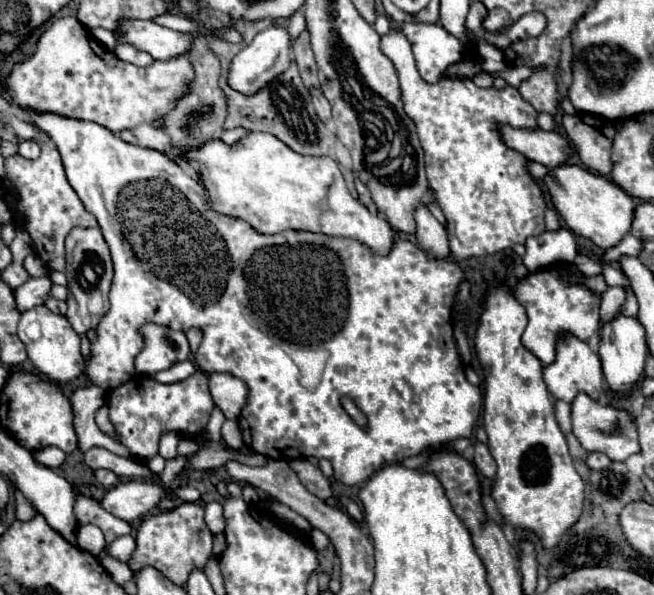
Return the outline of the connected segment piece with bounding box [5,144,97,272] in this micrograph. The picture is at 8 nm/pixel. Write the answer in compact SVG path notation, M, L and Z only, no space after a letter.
M41 144L41 156L35 160L27 160L19 154L5 160L7 178L13 182L9 200L19 218L23 220L27 232L33 240L33 250L47 266L47 270L65 270L65 236L73 228L91 228L97 226L97 220L85 210L83 202L67 182L61 156L55 146Z

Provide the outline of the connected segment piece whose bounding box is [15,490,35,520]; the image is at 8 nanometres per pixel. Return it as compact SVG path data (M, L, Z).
M15 490L15 498L17 498L17 518L19 520L29 520L35 516L35 508L29 506L29 502L25 502L25 498L21 498L21 494Z

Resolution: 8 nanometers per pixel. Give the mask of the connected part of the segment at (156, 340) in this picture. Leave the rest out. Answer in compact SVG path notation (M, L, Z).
M145 324L141 334L145 338L145 346L135 358L135 370L139 374L155 376L175 362L187 360L191 354L185 332L175 332L157 324Z

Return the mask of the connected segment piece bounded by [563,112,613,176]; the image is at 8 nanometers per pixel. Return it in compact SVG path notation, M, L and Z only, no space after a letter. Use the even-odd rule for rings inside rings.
M579 112L563 114L563 126L573 146L577 146L577 154L581 162L593 172L601 176L609 176L613 170L613 160L611 160L613 142L599 128L589 126L585 122L585 116L581 116Z

